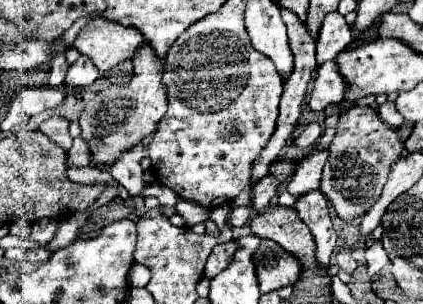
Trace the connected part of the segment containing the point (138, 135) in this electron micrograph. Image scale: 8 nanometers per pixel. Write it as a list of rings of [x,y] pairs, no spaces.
[[[144,42],[142,48],[134,56],[134,76],[130,84],[124,86],[110,86],[102,92],[98,92],[84,108],[80,116],[80,128],[82,138],[90,144],[90,150],[94,152],[94,164],[98,168],[110,166],[120,152],[128,150],[136,142],[142,142],[148,134],[156,130],[156,124],[166,114],[168,96],[166,88],[162,84],[162,70],[164,64],[156,60],[156,54],[148,44]]]

